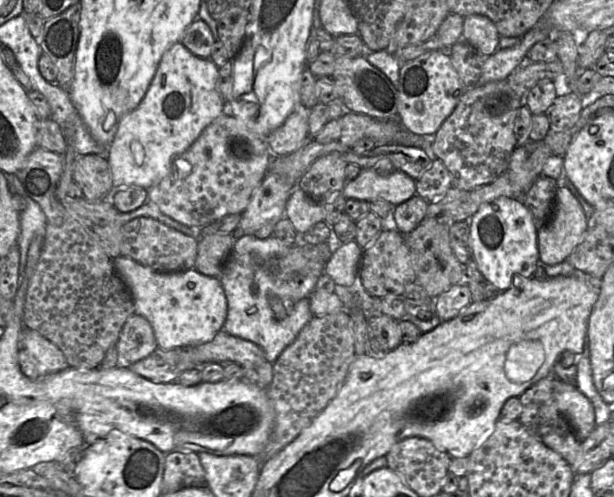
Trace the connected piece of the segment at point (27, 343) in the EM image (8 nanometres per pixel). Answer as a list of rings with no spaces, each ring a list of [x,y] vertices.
[[[23,329],[20,349],[31,354],[44,367],[45,373],[56,373],[69,367],[60,349],[35,331]]]

